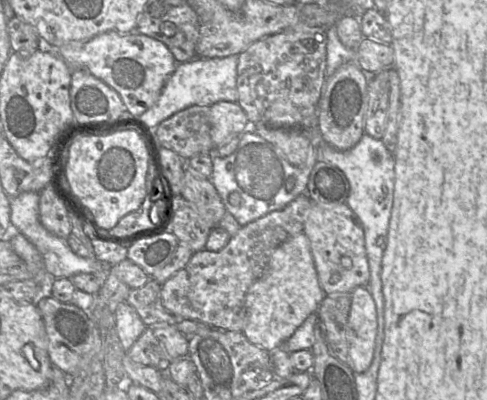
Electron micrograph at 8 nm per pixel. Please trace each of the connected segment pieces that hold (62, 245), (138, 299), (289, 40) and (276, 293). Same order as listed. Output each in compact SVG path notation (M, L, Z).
M23 192L10 198L10 223L19 233L23 234L42 255L45 269L53 279L72 278L79 273L90 273L96 277L107 278L110 272L103 272L101 262L96 258L83 258L77 256L70 248L67 239L60 238L47 231L39 220L39 193Z
M153 278L141 288L131 289L126 303L136 310L146 327L170 325L186 337L193 336L198 330L213 328L203 322L185 319L166 309L162 302L161 285Z
M294 27L258 40L238 55L238 103L251 126L303 131L319 128L319 101L326 81L326 31Z
M303 231L288 238L273 251L265 271L248 289L242 332L254 345L273 352L294 334L310 314L317 312L325 296L310 241Z

